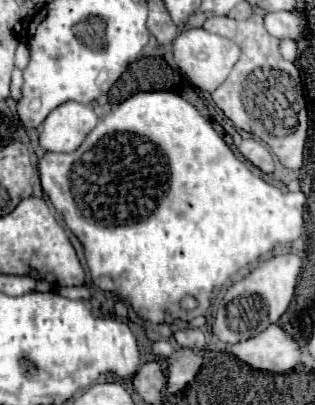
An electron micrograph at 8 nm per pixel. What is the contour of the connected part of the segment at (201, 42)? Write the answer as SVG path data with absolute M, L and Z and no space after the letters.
M191 28L191 30L183 30L179 34L179 40L175 40L173 58L175 58L177 66L181 68L181 74L196 89L203 92L213 92L217 86L221 86L225 82L233 64L239 60L239 46L223 36L205 32L203 28Z

